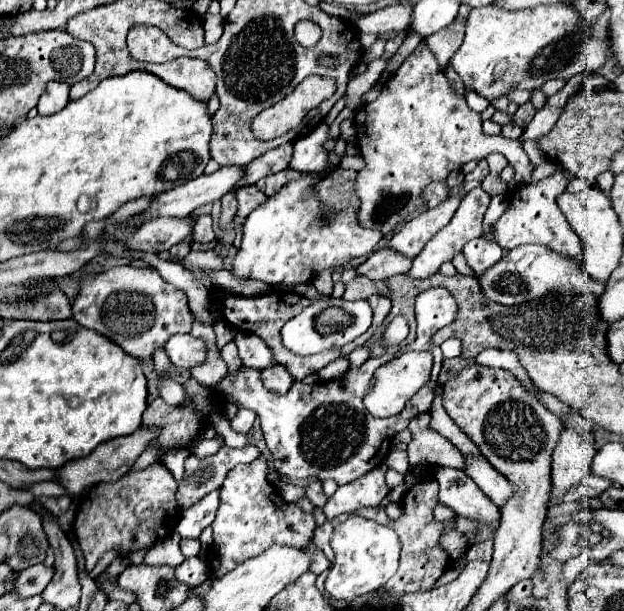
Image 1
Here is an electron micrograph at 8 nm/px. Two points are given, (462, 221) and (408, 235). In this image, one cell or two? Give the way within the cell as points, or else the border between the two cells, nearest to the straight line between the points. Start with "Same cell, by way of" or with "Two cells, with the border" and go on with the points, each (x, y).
Two cells, with the border (413, 258), (422, 252), (426, 243), (440, 229), (450, 224), (452, 217), (454, 217), (460, 206), (462, 197)

